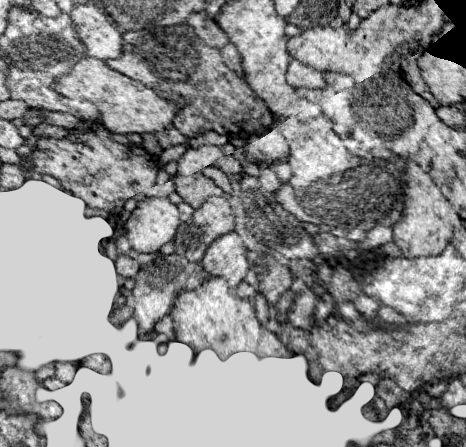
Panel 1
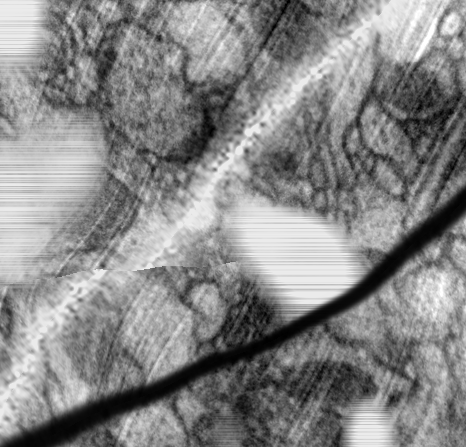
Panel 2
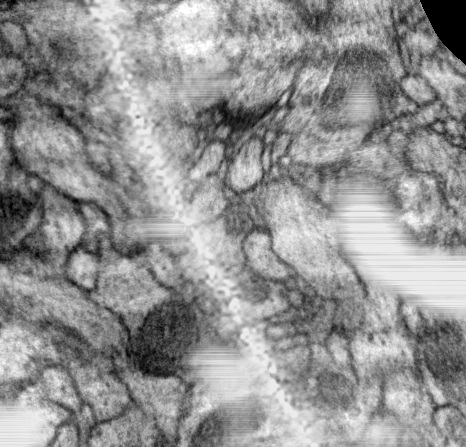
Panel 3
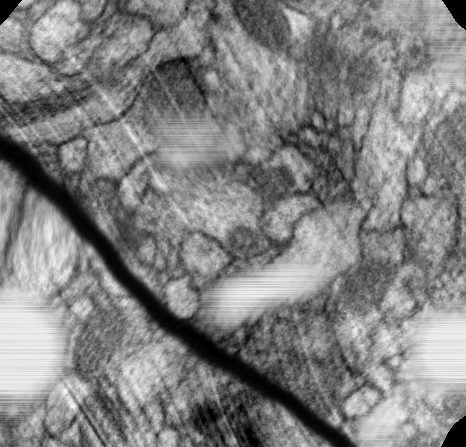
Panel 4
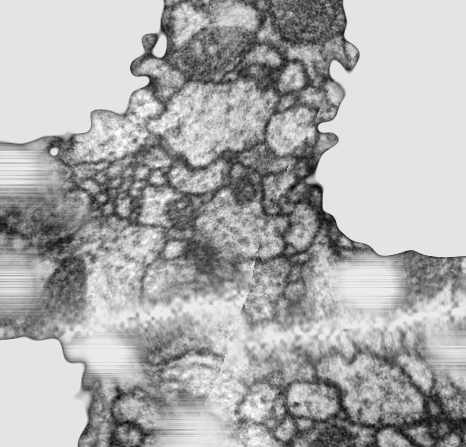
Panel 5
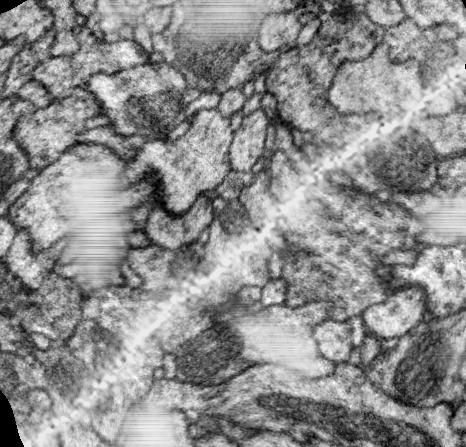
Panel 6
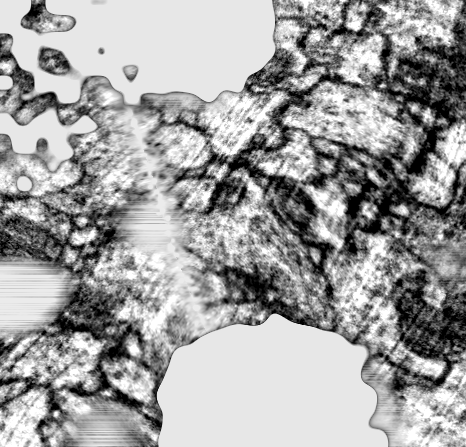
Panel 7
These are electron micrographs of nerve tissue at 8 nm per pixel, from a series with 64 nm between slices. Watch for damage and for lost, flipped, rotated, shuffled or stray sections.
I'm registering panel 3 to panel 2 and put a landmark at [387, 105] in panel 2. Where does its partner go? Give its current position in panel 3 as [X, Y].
[38, 207]

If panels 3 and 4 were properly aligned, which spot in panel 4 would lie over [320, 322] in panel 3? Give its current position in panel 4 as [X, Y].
[342, 150]

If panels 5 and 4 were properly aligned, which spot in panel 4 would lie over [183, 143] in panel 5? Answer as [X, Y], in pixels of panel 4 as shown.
[329, 226]

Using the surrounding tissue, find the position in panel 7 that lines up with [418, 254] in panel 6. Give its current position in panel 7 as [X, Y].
[92, 328]

